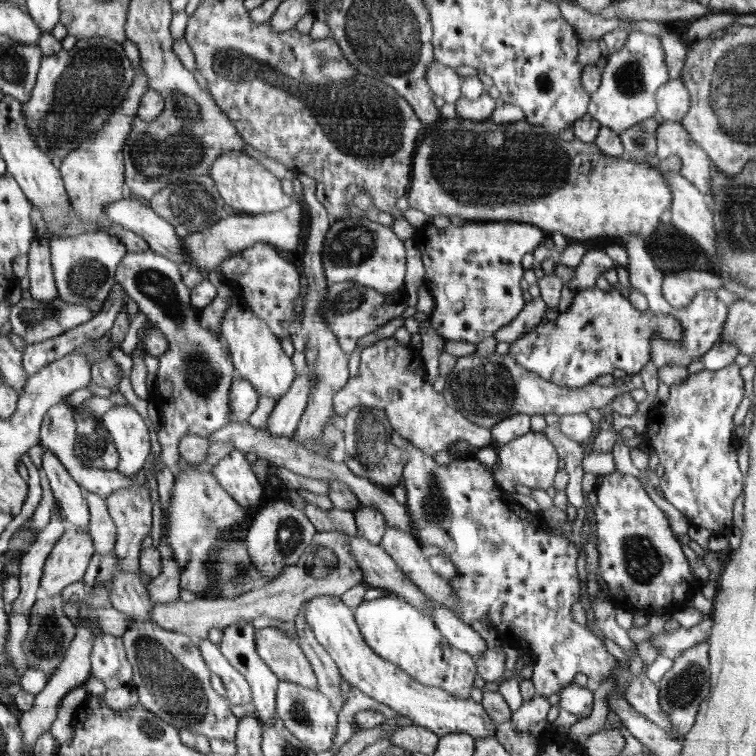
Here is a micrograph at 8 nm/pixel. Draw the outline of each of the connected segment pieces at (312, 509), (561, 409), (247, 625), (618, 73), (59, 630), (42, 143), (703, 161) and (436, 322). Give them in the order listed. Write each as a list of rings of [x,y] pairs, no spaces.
[[[304,500],[302,503],[308,516],[312,516],[312,524],[316,524],[316,528],[320,528],[321,532],[339,531],[351,536],[360,536],[353,512],[339,510],[335,505],[329,512],[324,512],[309,501]]]
[[[493,353],[485,358],[466,355],[458,357],[452,372],[446,377],[442,399],[447,406],[460,412],[467,420],[478,427],[492,429],[502,420],[513,415],[566,414],[588,413],[592,409],[609,408],[616,396],[629,394],[631,384],[616,386],[595,386],[593,383],[584,388],[564,388],[553,384],[531,372],[507,354]]]
[[[238,620],[236,624],[230,624],[223,629],[223,637],[219,642],[221,653],[231,662],[251,684],[251,691],[254,693],[252,700],[255,705],[255,712],[262,725],[276,726],[280,723],[280,718],[276,714],[276,693],[279,678],[264,664],[258,657],[256,651],[256,628],[250,620]]]
[[[643,31],[630,32],[626,44],[608,56],[607,66],[601,74],[601,85],[590,94],[588,114],[601,126],[620,134],[642,120],[654,118],[658,110],[656,92],[669,79],[660,38]]]
[[[40,593],[38,600],[31,608],[28,633],[26,633],[26,639],[22,643],[22,653],[26,658],[26,663],[30,669],[42,670],[50,678],[56,668],[64,661],[74,636],[76,636],[76,625],[68,619],[64,612],[62,594],[47,596]]]
[[[95,37],[78,39],[70,51],[64,49],[52,55],[43,55],[37,79],[30,100],[23,104],[23,114],[27,118],[28,128],[35,137],[36,144],[51,160],[66,158],[87,140],[92,140],[104,123],[112,116],[119,103],[122,103],[128,88],[132,86],[133,67],[126,56],[123,46],[114,41]]]
[[[664,121],[656,130],[656,156],[663,162],[668,157],[678,157],[682,161],[679,174],[692,182],[708,199],[712,196],[711,165],[713,162],[691,134],[675,122]]]
[[[466,221],[462,227],[449,225],[437,228],[433,224],[418,228],[413,236],[414,243],[421,254],[425,268],[425,281],[430,293],[434,295],[434,308],[428,315],[430,324],[444,340],[464,341],[466,343],[479,343],[484,339],[495,336],[495,332],[506,327],[522,311],[522,264],[520,260],[524,254],[533,252],[540,244],[546,232],[530,223],[518,221]]]

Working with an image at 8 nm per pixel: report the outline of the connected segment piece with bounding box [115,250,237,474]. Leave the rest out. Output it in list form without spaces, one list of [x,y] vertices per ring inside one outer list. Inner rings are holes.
[[[150,250],[128,252],[115,276],[115,282],[138,304],[139,311],[170,341],[166,354],[158,358],[156,374],[158,392],[162,395],[159,408],[163,415],[158,442],[162,448],[160,462],[175,474],[182,458],[179,452],[182,439],[189,435],[208,439],[231,423],[230,391],[237,376],[230,346],[204,328],[200,311],[191,304],[191,290],[182,282],[181,273],[175,261]]]

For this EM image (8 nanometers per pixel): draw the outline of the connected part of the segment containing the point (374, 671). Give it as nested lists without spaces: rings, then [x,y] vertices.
[[[318,594],[303,604],[306,623],[316,640],[325,648],[340,674],[358,690],[395,710],[409,719],[410,724],[431,729],[439,735],[470,734],[476,743],[480,739],[492,738],[496,734],[496,721],[484,710],[482,703],[471,697],[452,695],[443,688],[431,687],[413,679],[403,669],[388,663],[370,648],[362,635],[354,610],[344,604],[341,596]]]

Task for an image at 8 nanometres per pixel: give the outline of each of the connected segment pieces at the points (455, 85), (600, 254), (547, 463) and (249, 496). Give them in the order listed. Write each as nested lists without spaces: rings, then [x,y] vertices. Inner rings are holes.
[[[435,61],[427,72],[427,81],[436,96],[443,98],[448,104],[456,104],[461,96],[461,76],[456,74],[455,68]]]
[[[589,248],[582,256],[580,264],[574,268],[574,276],[569,280],[569,289],[573,292],[593,288],[598,276],[613,267],[612,258],[604,250]]]
[[[530,432],[519,439],[512,440],[511,443],[500,446],[498,450],[498,462],[500,469],[496,471],[495,480],[498,485],[510,496],[516,491],[516,486],[526,486],[526,488],[536,488],[536,490],[548,490],[554,486],[554,476],[560,468],[560,458],[556,454],[557,450],[542,432]]]
[[[234,450],[214,465],[211,472],[240,505],[256,512],[266,502],[264,485],[260,484],[245,454]]]

